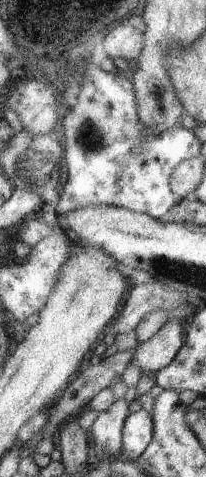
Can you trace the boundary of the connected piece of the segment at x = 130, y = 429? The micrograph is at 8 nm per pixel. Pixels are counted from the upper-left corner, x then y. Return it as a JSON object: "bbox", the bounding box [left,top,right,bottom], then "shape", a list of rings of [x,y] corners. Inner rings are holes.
{"bbox":[123,409,154,461],"shape":[[[144,409],[133,412],[125,422],[123,430],[123,454],[129,461],[136,461],[146,452],[154,436],[154,421]]]}

